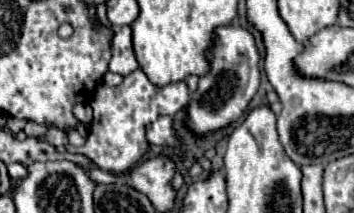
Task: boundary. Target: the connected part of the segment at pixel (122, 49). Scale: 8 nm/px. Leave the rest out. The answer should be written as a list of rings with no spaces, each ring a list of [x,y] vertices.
[[[120,27],[114,31],[112,37],[112,59],[110,59],[110,67],[112,73],[120,73],[122,77],[130,75],[132,71],[138,69],[138,61],[134,57],[132,51],[132,31],[130,27]]]

